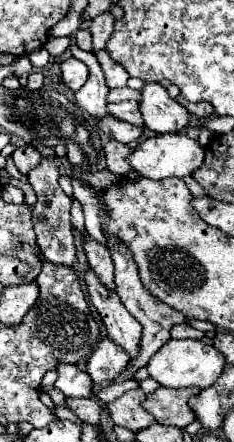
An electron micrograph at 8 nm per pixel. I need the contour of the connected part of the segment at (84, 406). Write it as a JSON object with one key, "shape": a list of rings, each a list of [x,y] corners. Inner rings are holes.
{"shape":[[[67,398],[67,406],[87,424],[93,424],[93,426],[99,426],[101,422],[101,404],[91,398],[91,400],[81,400],[81,398]]]}

